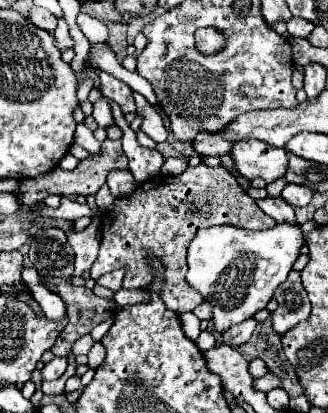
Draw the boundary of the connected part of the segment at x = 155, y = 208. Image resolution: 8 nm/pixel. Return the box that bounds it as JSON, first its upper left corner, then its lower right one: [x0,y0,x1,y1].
[90,162,276,312]

